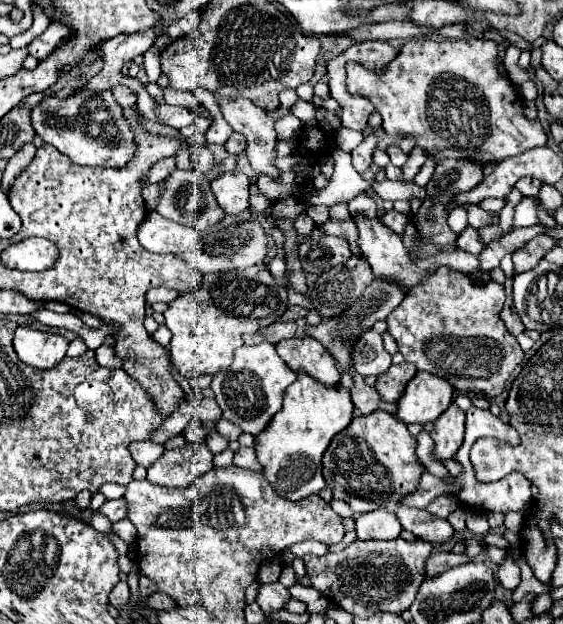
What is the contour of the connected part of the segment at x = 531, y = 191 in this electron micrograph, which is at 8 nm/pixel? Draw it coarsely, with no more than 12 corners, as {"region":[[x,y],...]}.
{"region":[[521,177],[515,187],[521,195],[537,197],[541,179]]}

